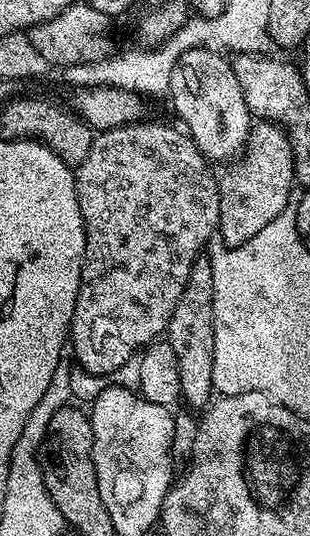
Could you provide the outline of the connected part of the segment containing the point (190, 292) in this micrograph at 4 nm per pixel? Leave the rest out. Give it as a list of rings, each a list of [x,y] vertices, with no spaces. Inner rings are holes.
[[[200,254],[189,270],[185,290],[173,306],[173,318],[165,333],[169,346],[177,354],[181,373],[181,400],[188,409],[203,410],[212,403],[213,386],[213,266],[210,255]],[[187,403],[187,404],[186,404]]]

